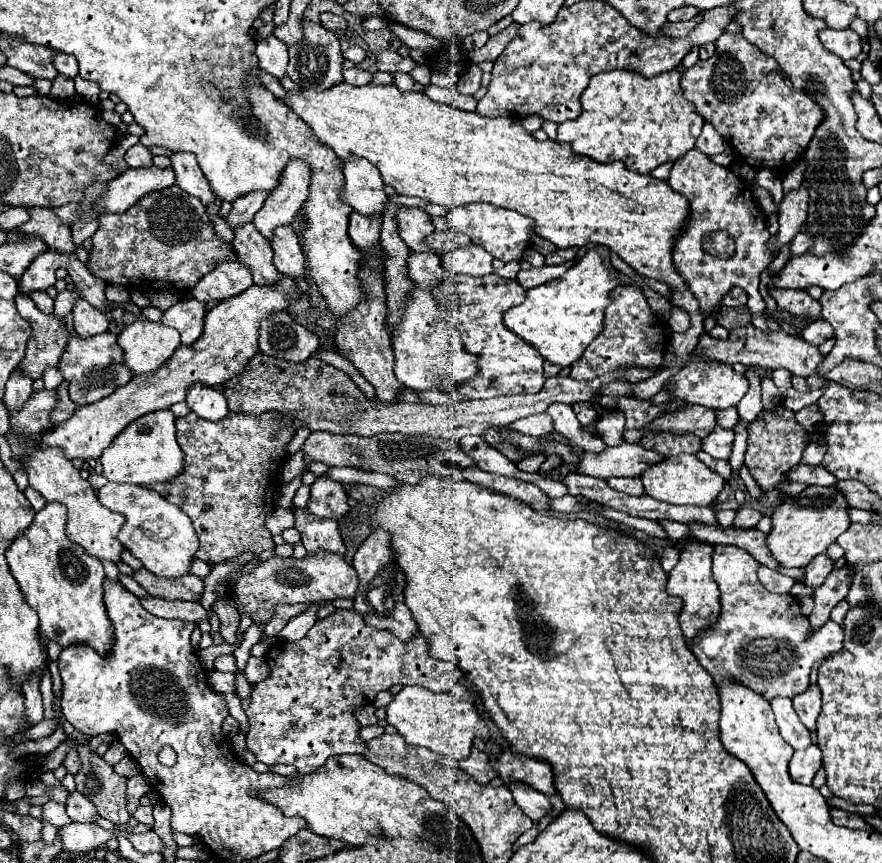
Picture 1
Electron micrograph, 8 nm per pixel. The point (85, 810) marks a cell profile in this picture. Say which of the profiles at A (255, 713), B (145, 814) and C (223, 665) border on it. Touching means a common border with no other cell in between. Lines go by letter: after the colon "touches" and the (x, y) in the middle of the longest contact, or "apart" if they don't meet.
A: apart
B: apart
C: apart

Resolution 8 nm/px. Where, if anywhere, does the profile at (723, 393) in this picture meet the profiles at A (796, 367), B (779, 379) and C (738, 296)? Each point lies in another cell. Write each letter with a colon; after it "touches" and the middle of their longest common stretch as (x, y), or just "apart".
A: touches (711, 359)
B: apart
C: apart

